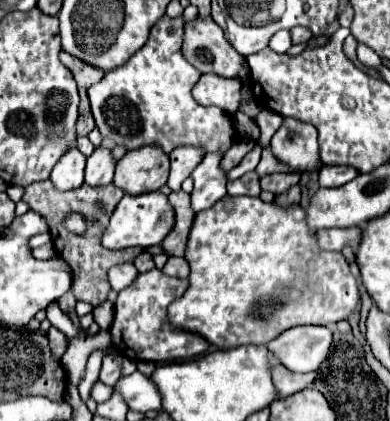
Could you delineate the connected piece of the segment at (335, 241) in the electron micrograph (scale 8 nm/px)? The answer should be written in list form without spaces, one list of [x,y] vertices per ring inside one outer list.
[[[320,229],[316,231],[316,241],[322,251],[342,251],[344,245],[354,245],[360,241],[360,229]]]

